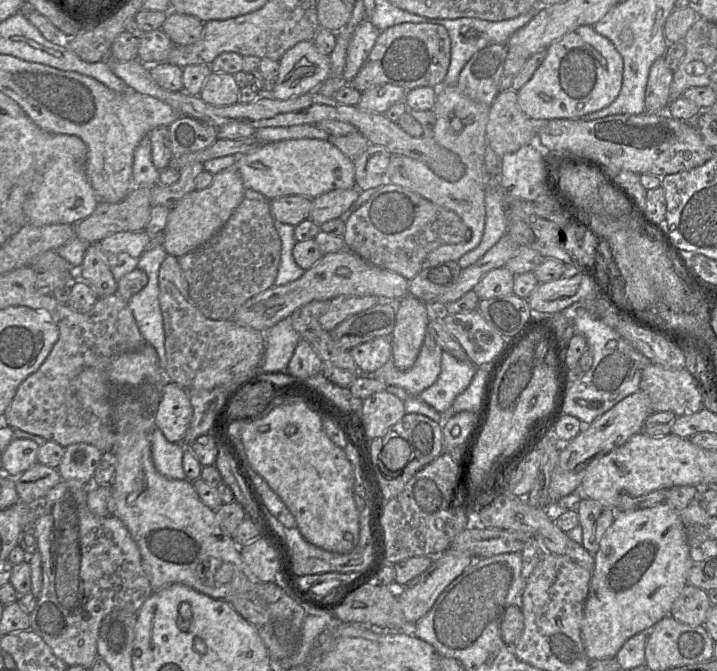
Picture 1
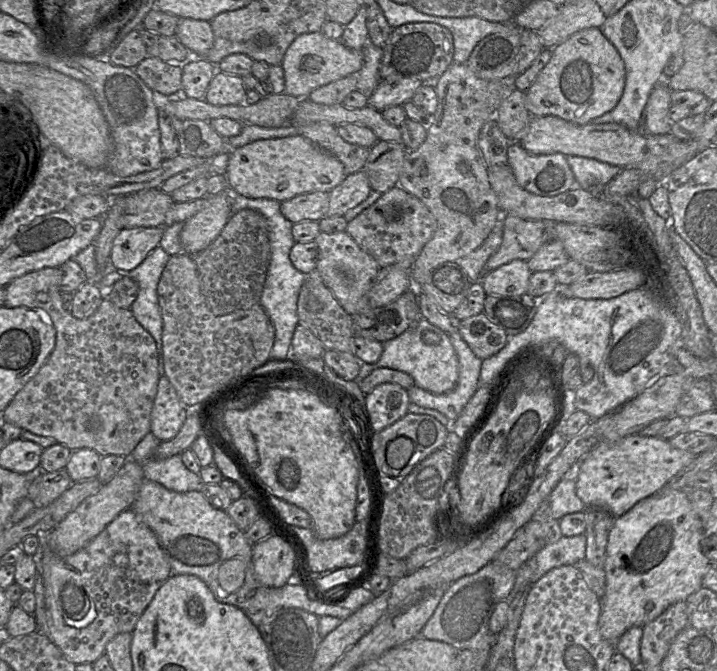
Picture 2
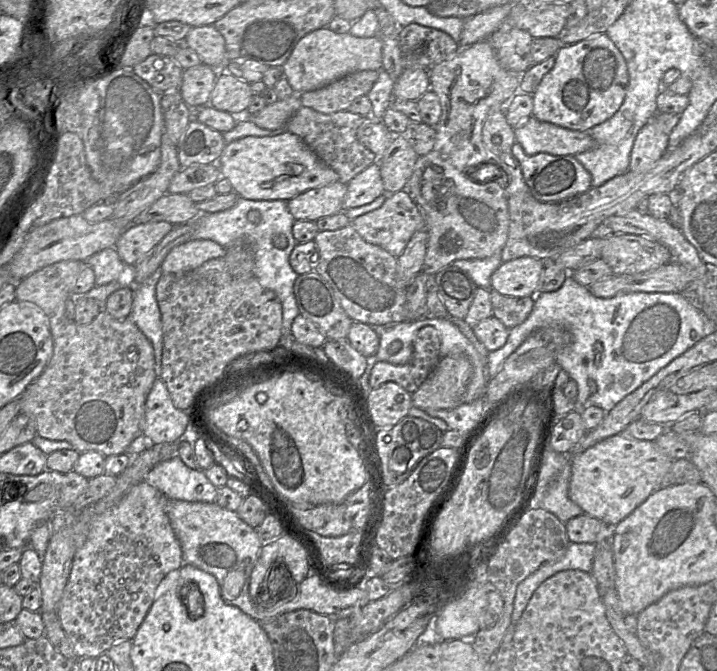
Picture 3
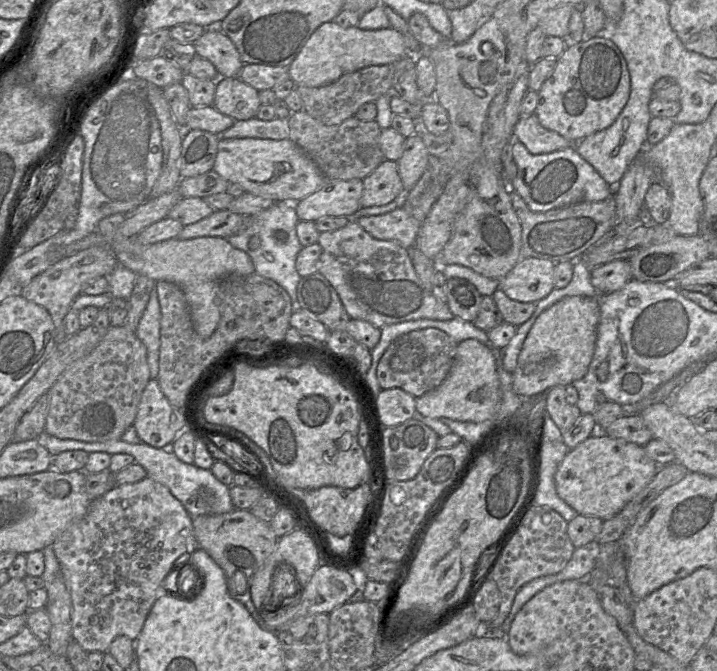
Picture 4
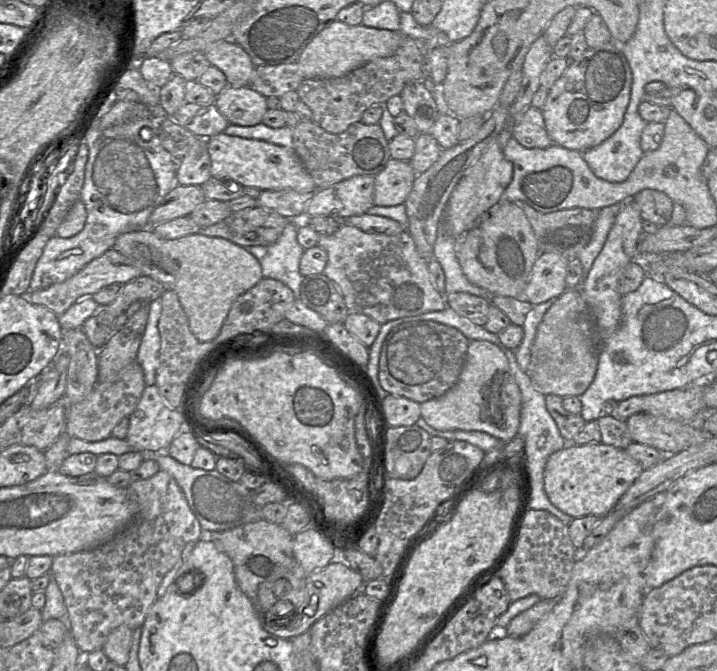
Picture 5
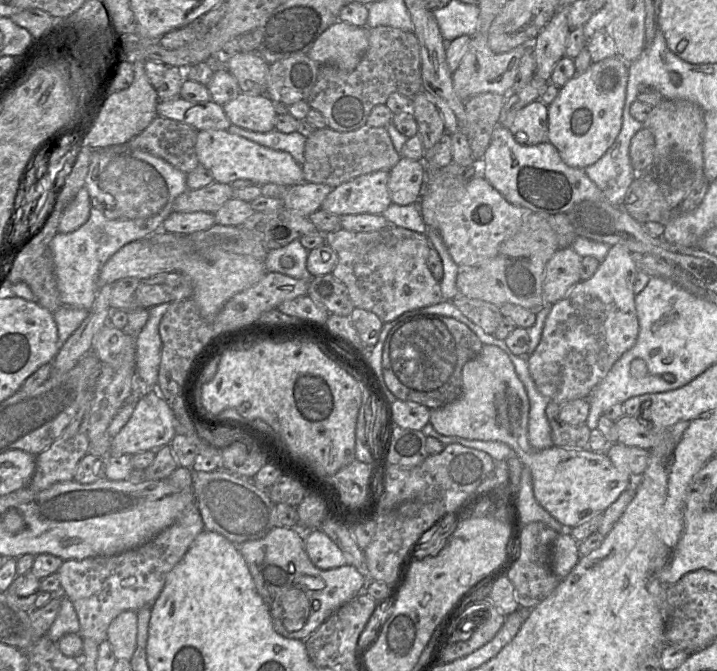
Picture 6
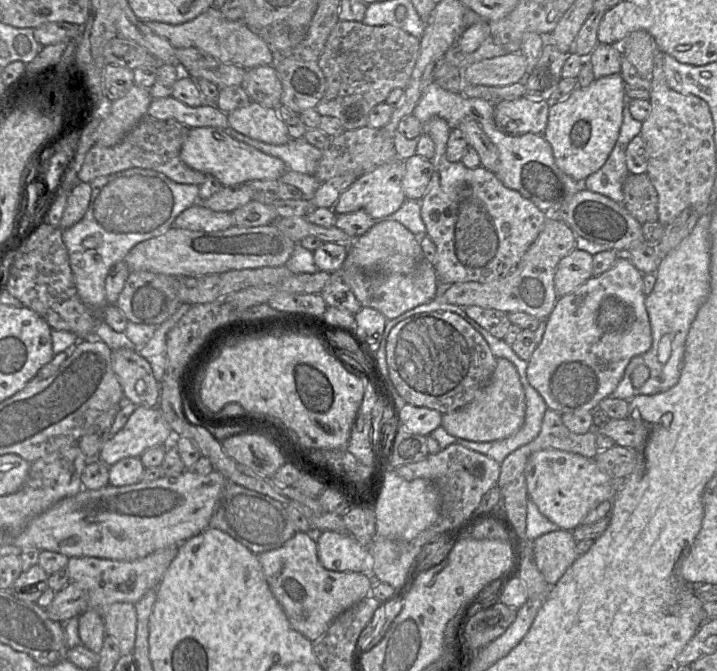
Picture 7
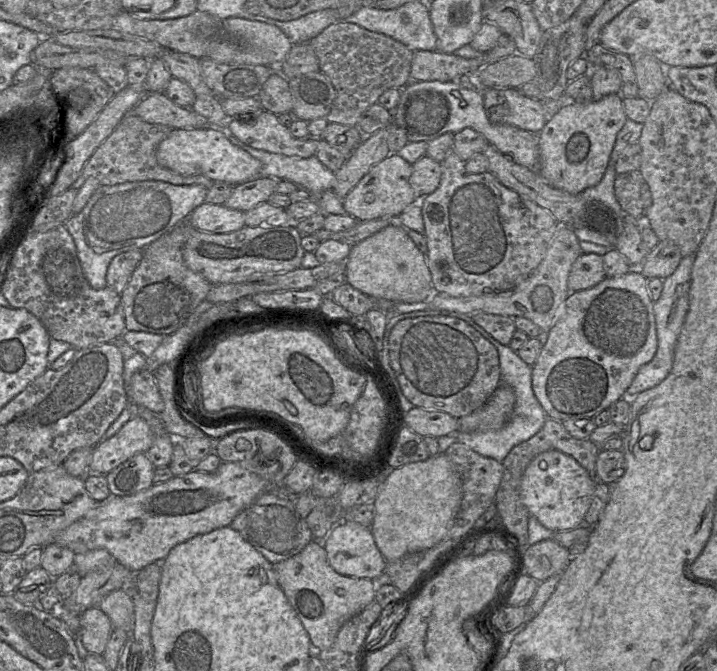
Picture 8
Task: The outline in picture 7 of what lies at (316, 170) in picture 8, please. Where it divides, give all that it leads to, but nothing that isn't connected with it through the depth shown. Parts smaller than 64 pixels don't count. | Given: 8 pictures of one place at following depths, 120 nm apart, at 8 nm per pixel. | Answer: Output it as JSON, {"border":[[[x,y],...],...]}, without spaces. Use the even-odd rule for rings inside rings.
{"border":[[[227,127],[224,131],[238,141],[281,159],[289,171],[313,176],[322,158],[322,151],[305,139],[290,139],[283,145],[271,145],[249,138],[231,127]]]}

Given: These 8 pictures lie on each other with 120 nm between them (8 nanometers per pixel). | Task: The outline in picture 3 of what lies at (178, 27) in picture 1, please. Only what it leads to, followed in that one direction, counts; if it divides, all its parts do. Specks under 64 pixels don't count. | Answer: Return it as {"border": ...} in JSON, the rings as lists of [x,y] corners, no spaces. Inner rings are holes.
{"border":[[[214,25],[192,27],[185,37],[189,48],[194,50],[202,63],[217,70],[227,64],[225,40]]]}

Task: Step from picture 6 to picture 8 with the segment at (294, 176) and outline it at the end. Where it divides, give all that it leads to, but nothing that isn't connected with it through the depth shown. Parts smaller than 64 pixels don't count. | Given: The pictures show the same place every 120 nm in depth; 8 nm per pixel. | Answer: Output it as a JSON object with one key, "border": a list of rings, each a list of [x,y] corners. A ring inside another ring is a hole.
{"border":[[[213,128],[173,129],[157,147],[160,166],[182,176],[204,176],[213,182],[231,186],[254,181],[261,176],[262,164],[242,148],[233,145],[228,137]]]}

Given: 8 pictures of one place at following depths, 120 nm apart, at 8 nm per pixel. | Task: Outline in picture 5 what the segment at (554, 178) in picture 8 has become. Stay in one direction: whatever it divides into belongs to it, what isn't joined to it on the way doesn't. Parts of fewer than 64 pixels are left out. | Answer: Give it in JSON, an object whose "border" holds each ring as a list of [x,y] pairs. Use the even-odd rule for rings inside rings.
{"border":[[[612,40],[588,47],[580,60],[569,62],[541,109],[552,142],[581,153],[602,143],[621,126],[631,86],[632,72],[620,44]]]}

